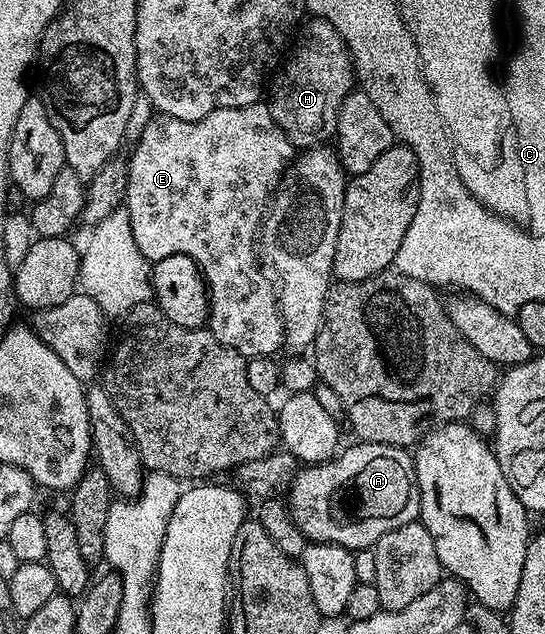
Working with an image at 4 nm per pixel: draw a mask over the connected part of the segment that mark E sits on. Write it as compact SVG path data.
M258 101L246 107L228 107L227 109L215 109L207 113L199 121L179 121L179 117L170 115L154 114L154 119L141 131L141 136L137 139L137 144L133 147L133 157L128 158L129 176L127 177L127 189L123 200L124 210L129 213L131 221L131 233L135 233L135 245L139 245L139 253L148 259L150 264L158 263L163 257L172 255L186 255L195 261L201 268L201 274L205 276L205 286L209 288L209 322L207 330L227 349L235 349L239 354L245 356L246 360L254 359L260 355L276 356L277 350L282 350L285 342L285 330L281 314L277 308L277 292L270 276L263 270L259 262L259 232L261 230L261 220L267 214L267 204L271 199L271 192L275 184L285 173L285 168L293 162L295 158L295 148L283 129L275 121L275 117L270 113L268 106L264 102Z

